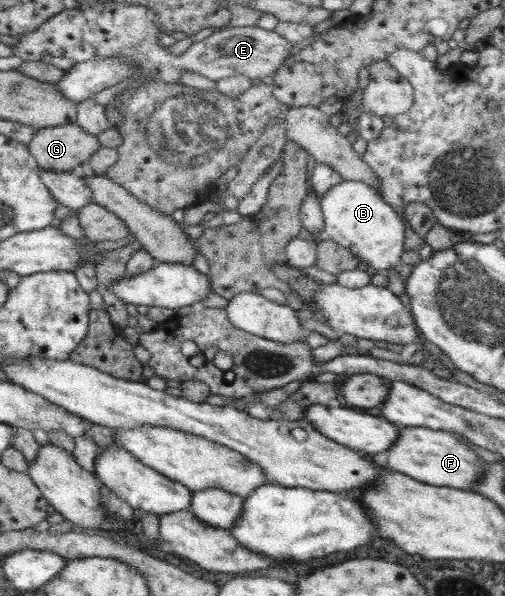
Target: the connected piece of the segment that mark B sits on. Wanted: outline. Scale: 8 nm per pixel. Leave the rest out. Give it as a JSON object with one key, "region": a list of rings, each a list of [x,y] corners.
{"region":[[[344,180],[332,186],[319,198],[324,215],[324,238],[335,241],[354,253],[359,261],[387,274],[402,265],[405,227],[396,209],[389,206],[369,185],[359,181]]]}

